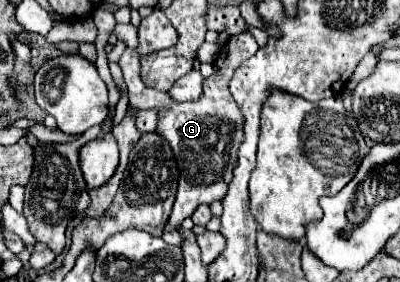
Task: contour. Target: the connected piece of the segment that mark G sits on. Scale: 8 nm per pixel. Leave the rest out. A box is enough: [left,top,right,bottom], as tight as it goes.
[119,33,259,229]

